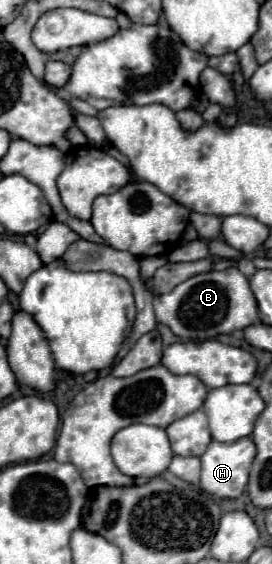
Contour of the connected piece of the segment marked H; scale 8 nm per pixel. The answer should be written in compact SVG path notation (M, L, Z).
M241 438L237 442L231 444L223 444L223 442L211 442L205 450L205 454L201 456L201 488L217 498L239 498L247 486L247 478L249 478L249 466L253 462L253 454L255 454L255 446L251 438Z

